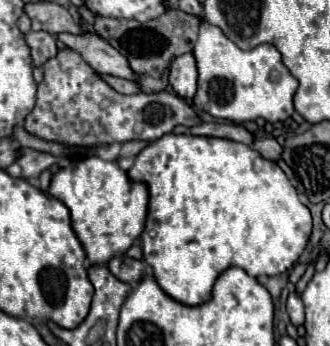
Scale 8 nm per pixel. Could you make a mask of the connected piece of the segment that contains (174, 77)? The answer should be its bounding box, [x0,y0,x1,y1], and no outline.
[169,54,197,100]

